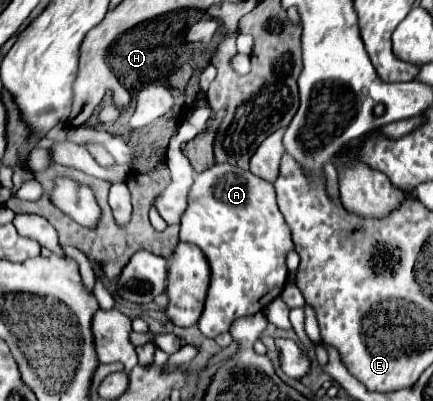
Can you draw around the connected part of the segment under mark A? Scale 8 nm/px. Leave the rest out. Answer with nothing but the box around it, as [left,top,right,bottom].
[179,164,295,338]

